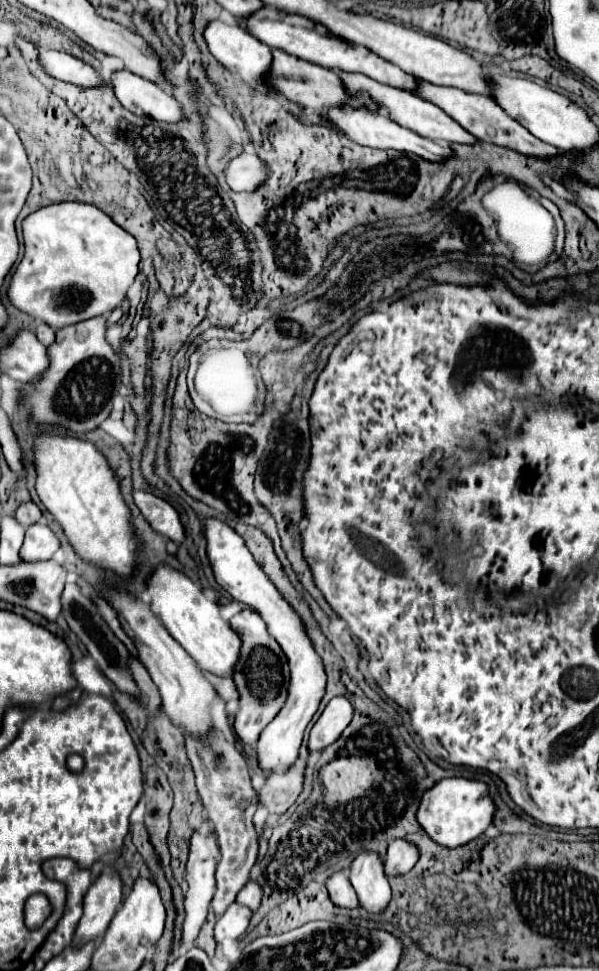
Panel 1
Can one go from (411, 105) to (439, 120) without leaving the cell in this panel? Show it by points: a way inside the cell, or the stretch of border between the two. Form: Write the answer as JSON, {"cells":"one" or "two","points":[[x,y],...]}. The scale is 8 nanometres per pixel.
{"cells":"one","points":[[426,109]]}

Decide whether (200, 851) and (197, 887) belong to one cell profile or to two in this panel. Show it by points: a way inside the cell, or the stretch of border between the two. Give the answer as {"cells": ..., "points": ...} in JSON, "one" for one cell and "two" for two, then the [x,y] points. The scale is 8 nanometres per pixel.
{"cells":"one","points":[[197,865]]}

